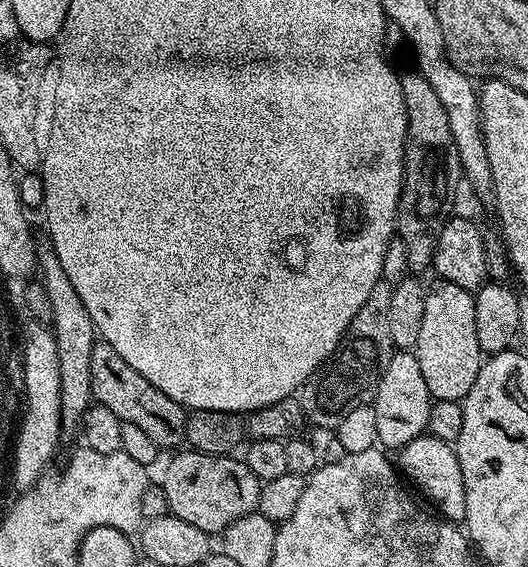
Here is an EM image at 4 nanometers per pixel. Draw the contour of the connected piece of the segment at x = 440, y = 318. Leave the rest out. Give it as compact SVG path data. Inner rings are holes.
M440 281L426 292L422 311L422 331L418 334L415 355L433 401L459 401L474 387L482 364L478 331L474 331L475 296L449 281Z

